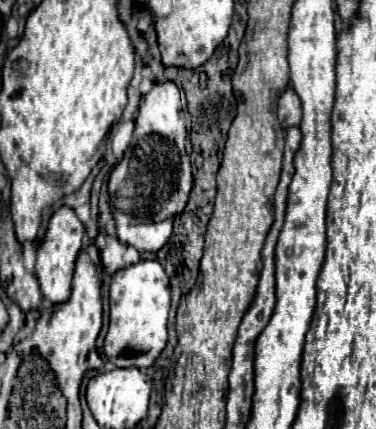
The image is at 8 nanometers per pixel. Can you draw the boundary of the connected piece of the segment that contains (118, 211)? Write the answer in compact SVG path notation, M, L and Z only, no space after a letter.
M157 83L141 99L135 119L135 137L131 139L125 157L109 177L109 195L113 207L111 211L117 221L117 239L121 243L133 245L137 251L159 251L169 241L173 233L169 231L171 227L157 229L147 225L175 217L187 205L193 183L189 163L192 145L187 141L190 131L191 115L181 104L180 90L175 83Z

